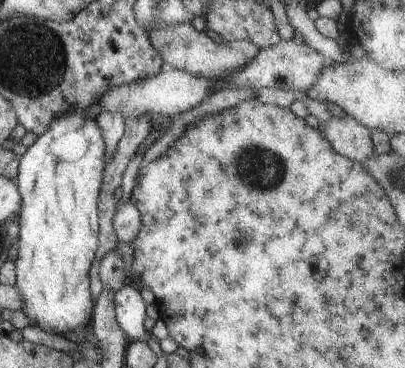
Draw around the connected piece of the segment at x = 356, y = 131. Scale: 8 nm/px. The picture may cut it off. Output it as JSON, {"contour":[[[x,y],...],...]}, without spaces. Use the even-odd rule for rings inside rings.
{"contour":[[[352,116],[332,117],[328,124],[322,125],[321,131],[340,156],[354,162],[364,162],[374,151],[371,130],[354,120]]]}

